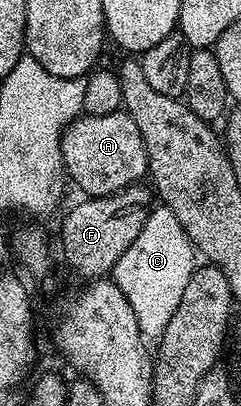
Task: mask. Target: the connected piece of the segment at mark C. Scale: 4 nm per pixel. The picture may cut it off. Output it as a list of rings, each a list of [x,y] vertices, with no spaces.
[[[162,205],[156,206],[143,223],[137,241],[121,253],[115,262],[113,281],[125,293],[125,301],[133,308],[137,325],[144,337],[151,331],[165,333],[165,327],[172,320],[173,313],[180,304],[185,285],[197,268],[197,252],[191,239],[185,233],[181,221],[172,211]]]

